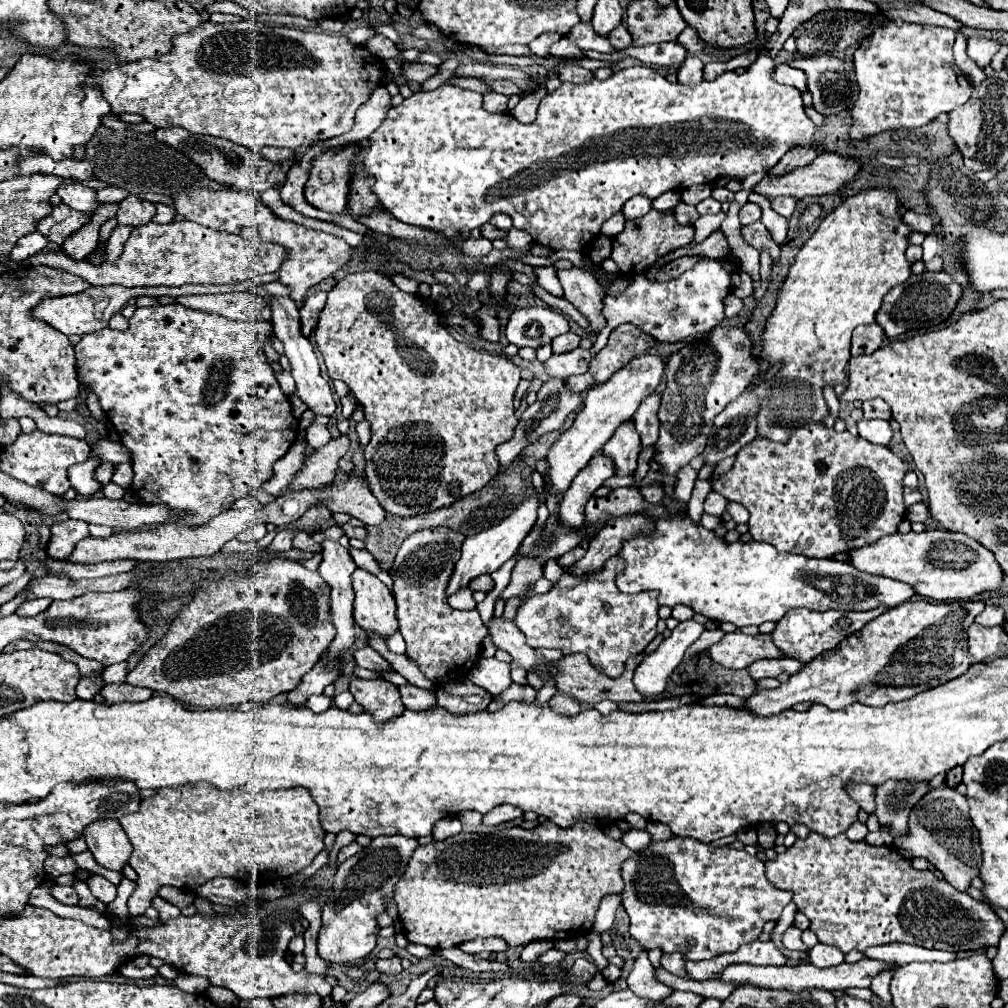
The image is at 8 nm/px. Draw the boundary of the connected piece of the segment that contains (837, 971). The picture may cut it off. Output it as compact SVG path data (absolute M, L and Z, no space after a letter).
M863 958L855 964L841 964L841 966L833 966L833 968L817 968L817 966L749 966L749 964L733 964L729 968L725 968L725 976L721 976L721 980L731 980L731 982L739 982L739 984L753 984L753 986L761 986L761 988L785 988L791 992L801 992L805 988L825 988L825 990L847 990L851 986L857 988L869 988L871 980L883 972L883 970L893 970L897 968L897 964L891 962L883 962L883 960L869 960Z

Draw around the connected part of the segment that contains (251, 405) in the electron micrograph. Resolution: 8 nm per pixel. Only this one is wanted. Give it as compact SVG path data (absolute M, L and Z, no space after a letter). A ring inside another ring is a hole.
M167 304L167 306L151 306L151 308L137 308L133 318L129 320L129 328L125 332L117 332L111 328L103 328L91 334L81 336L81 340L73 346L75 350L75 358L77 358L77 380L85 390L91 390L97 394L101 408L105 410L105 414L109 416L111 424L115 426L117 434L121 436L121 444L125 444L131 452L133 452L133 470L135 470L135 478L133 478L133 490L137 490L137 496L141 502L163 502L163 504L171 504L171 508L181 508L187 510L189 516L185 516L185 520L177 520L183 522L187 526L197 526L197 524L205 524L211 516L217 516L223 510L229 510L229 506L237 500L237 498L245 498L249 496L251 490L261 488L261 482L269 480L269 476L273 474L273 464L285 456L285 452L289 450L289 446L295 442L297 438L297 418L291 412L291 402L289 398L281 392L275 372L271 370L271 366L267 364L267 358L263 354L263 346L269 340L271 334L271 322L235 322L223 316L215 316L215 314L205 314L205 312L193 312L191 308L185 308L181 304Z

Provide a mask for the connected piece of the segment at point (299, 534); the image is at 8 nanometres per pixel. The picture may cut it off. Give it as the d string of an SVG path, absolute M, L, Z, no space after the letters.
M297 530L293 536L293 548L305 550L305 552L321 552L321 544L317 544L307 532Z

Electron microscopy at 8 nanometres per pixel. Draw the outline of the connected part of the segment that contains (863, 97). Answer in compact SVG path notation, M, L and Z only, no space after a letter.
M893 20L885 22L871 36L867 36L853 54L859 96L853 104L853 124L847 142L865 140L885 130L919 128L935 120L937 116L947 114L953 108L965 104L973 92L973 86L967 82L965 74L957 68L953 60L953 42L955 42L955 32L949 28L921 26L921 24L907 24L907 22L895 24Z

